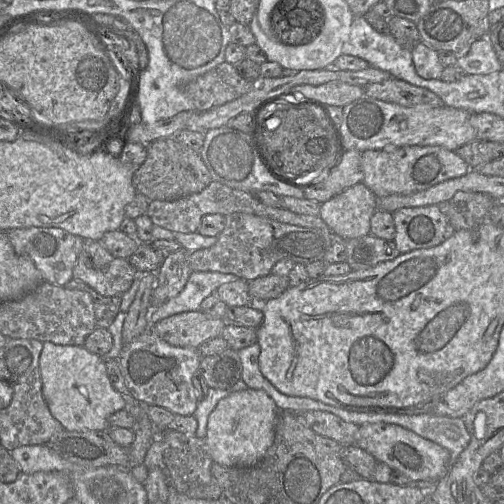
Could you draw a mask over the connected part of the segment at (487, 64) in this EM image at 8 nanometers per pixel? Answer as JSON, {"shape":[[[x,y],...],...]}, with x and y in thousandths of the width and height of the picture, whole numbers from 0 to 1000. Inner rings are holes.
{"shape":[[[968,71],[942,81],[925,109],[909,113],[905,129],[929,149],[974,147],[998,135]]]}

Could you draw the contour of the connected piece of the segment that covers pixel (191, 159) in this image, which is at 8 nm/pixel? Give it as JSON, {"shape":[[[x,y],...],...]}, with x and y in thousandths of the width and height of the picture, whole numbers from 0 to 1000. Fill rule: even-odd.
{"shape":[[[317,274],[292,288],[288,319],[266,339],[264,367],[272,383],[298,399],[341,399],[395,383],[421,359],[415,337],[395,304],[345,274]]]}

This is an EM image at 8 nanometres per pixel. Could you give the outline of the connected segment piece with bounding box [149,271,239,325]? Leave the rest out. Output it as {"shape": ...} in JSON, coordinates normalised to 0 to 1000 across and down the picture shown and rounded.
{"shape":[[[385,538],[361,577],[296,623],[300,645],[335,627],[397,613],[399,599],[440,563],[474,554],[468,546],[437,540]]]}

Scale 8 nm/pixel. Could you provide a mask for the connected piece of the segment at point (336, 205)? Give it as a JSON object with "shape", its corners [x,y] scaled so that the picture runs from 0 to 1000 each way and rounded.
{"shape":[[[720,363],[696,369],[635,407],[633,431],[665,472],[704,474],[734,464],[734,437],[748,417],[748,389]]]}

